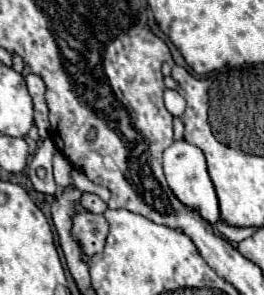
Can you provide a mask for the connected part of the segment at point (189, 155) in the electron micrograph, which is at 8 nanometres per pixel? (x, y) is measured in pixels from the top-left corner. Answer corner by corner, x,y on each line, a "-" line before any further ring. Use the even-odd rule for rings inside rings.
175,141
163,153
163,171
165,171
165,177
167,177
167,183
169,183
171,191
175,193
175,197
179,201
183,201
183,205
187,205
189,209
195,209
209,223
219,221
217,195
215,195
213,183
211,183
209,173
207,173
205,155
199,147
187,143
187,141

